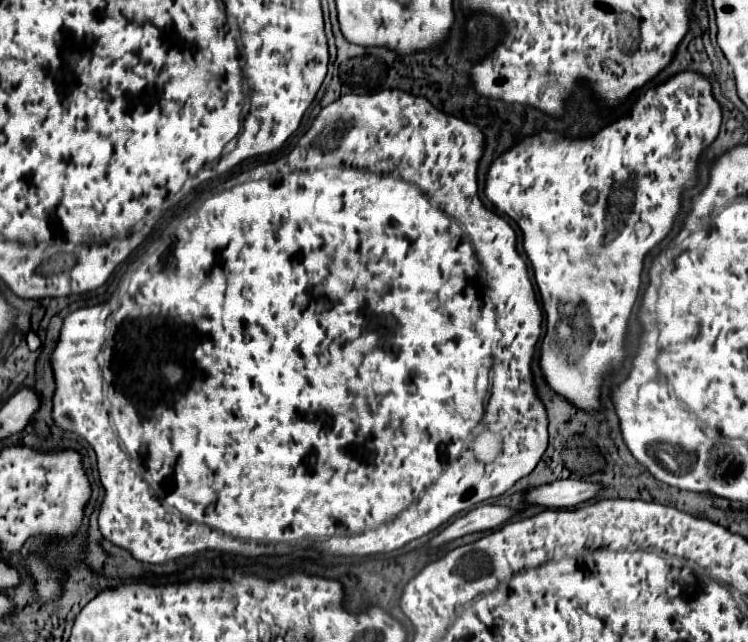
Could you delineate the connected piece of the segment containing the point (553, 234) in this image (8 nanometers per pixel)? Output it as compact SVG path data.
M678 73L672 79L668 79L664 85L660 85L656 89L650 89L644 95L640 95L638 101L634 103L632 111L626 117L620 117L620 119L608 123L594 137L578 139L578 137L566 137L566 135L554 135L554 133L542 131L540 135L534 135L532 139L524 139L524 143L516 143L512 149L508 149L504 155L500 155L490 165L484 193L498 209L506 211L518 223L518 227L522 231L522 237L524 237L524 251L526 251L528 259L532 261L534 277L538 279L542 305L544 305L544 309L548 311L548 317L550 317L550 325L548 325L550 329L548 329L544 341L542 341L540 369L542 369L548 385L552 387L552 391L560 393L564 399L568 399L568 403L572 403L572 405L576 405L580 409L598 409L600 407L602 377L608 375L612 369L618 369L629 358L624 343L626 323L628 323L628 317L632 313L632 305L634 305L636 295L638 295L642 261L644 261L646 253L660 239L664 239L670 233L674 217L676 217L676 213L680 209L680 195L682 195L684 189L690 189L692 185L696 185L698 157L716 139L716 135L720 131L720 123L722 123L722 111L720 111L718 101L712 97L712 89L710 89L708 79L698 75L698 73Z

